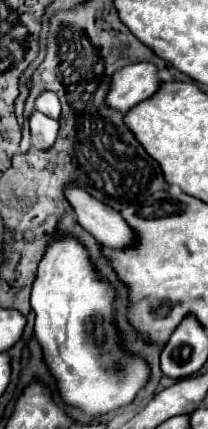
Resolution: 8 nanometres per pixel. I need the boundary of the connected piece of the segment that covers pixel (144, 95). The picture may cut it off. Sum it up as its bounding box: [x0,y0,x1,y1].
[107,63,161,111]

